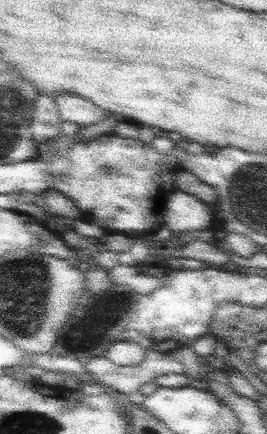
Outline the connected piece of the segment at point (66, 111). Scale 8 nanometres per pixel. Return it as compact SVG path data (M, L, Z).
M72 92L58 94L56 102L63 122L72 121L86 127L106 118L106 110L102 110L94 102L82 98L78 94L72 94Z

